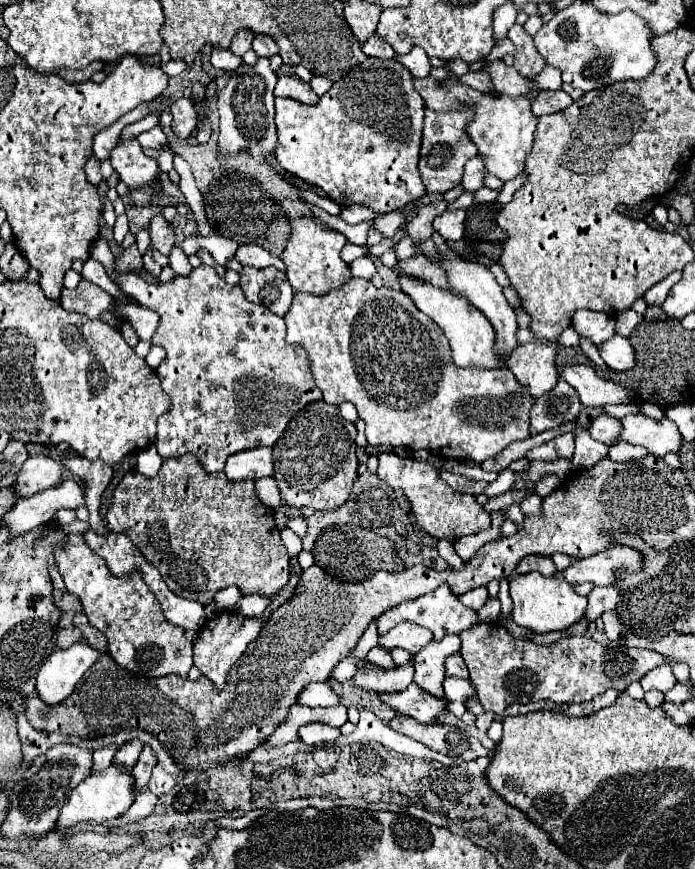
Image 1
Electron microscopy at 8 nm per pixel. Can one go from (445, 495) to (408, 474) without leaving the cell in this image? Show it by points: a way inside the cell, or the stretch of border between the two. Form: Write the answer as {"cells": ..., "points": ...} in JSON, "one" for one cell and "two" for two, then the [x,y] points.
{"cells":"one","points":[[412,476]]}

